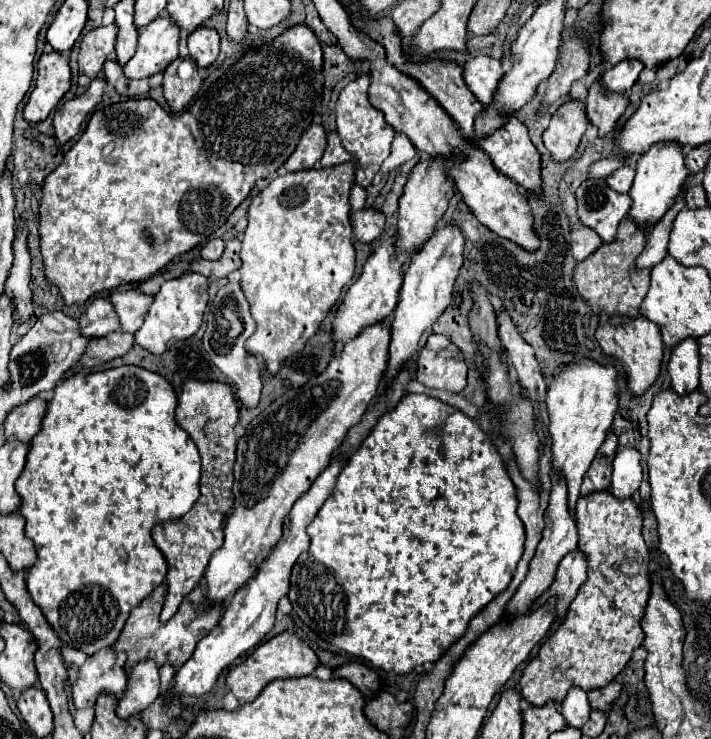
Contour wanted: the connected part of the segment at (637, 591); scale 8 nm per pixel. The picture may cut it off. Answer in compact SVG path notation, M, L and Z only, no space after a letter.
M608 433L584 475L584 497L576 503L576 523L580 535L578 547L586 553L588 573L592 575L588 575L576 599L570 603L564 621L548 635L538 655L526 665L520 677L522 697L530 705L544 705L546 701L560 703L572 685L580 685L586 691L608 685L630 661L632 651L644 641L642 617L652 589L648 567L650 553L642 539L642 513L632 497L618 499L612 497L610 491L602 491L610 487L616 449L618 437L616 433Z

